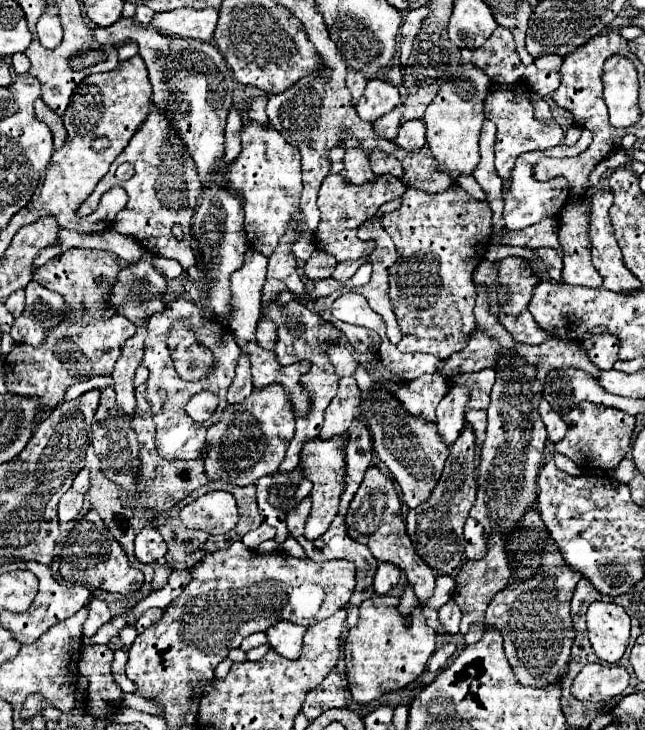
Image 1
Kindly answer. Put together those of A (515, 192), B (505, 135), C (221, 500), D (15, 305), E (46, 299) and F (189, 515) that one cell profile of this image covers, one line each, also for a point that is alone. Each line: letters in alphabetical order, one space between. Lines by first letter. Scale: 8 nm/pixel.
A
B
C F
D
E

